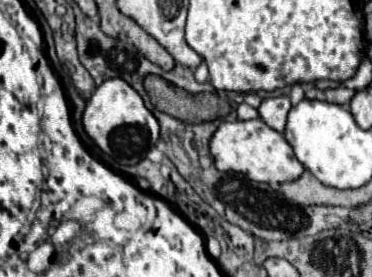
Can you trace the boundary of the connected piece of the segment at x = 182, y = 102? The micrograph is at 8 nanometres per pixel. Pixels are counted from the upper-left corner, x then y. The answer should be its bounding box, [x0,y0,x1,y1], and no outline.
[143,75,231,123]

